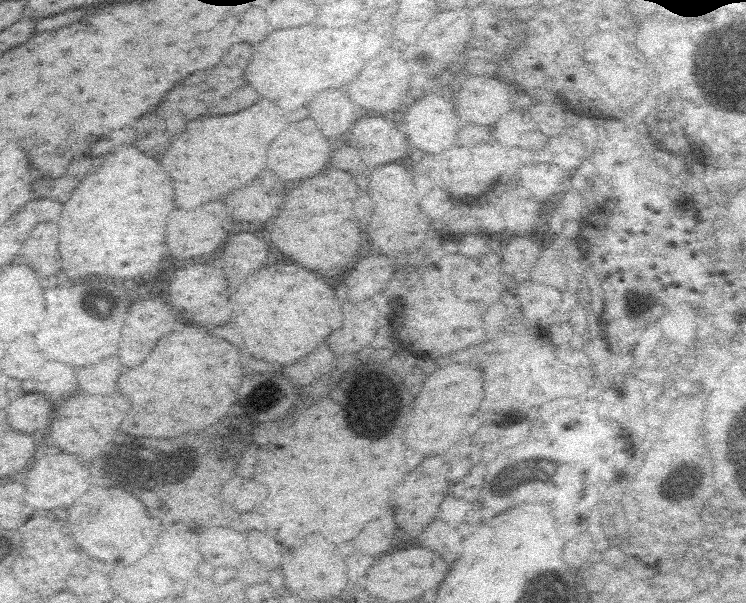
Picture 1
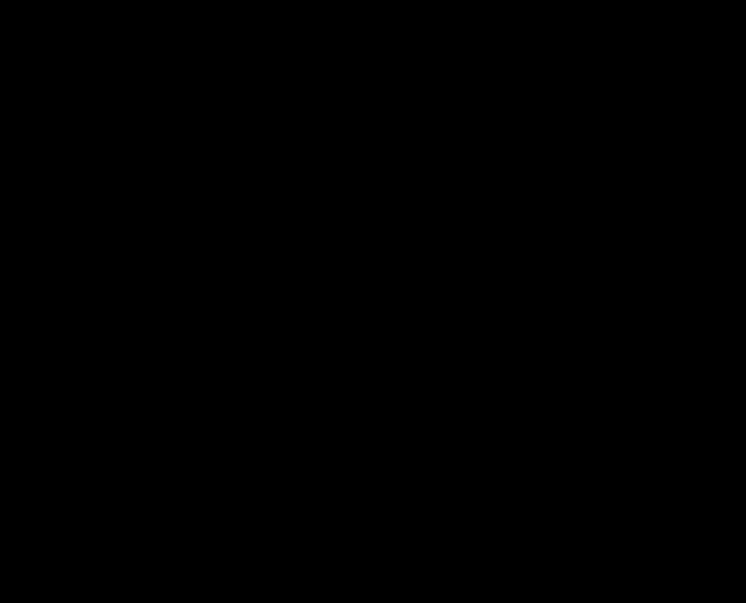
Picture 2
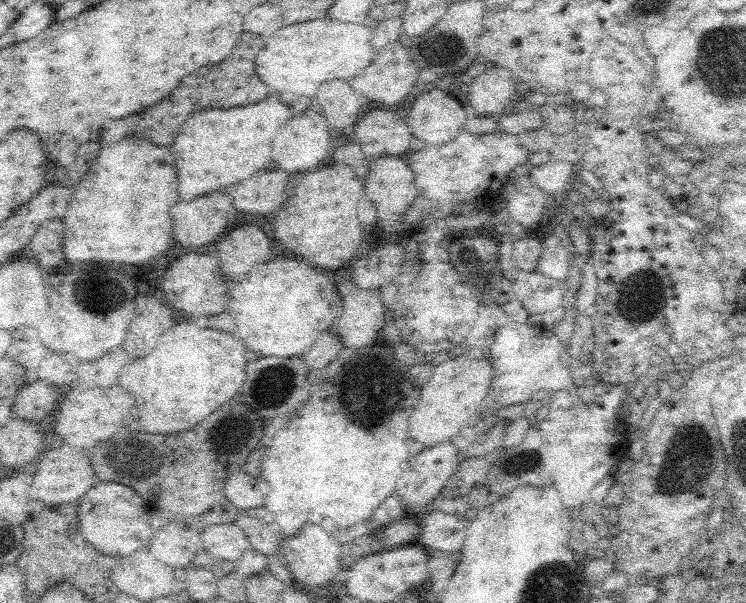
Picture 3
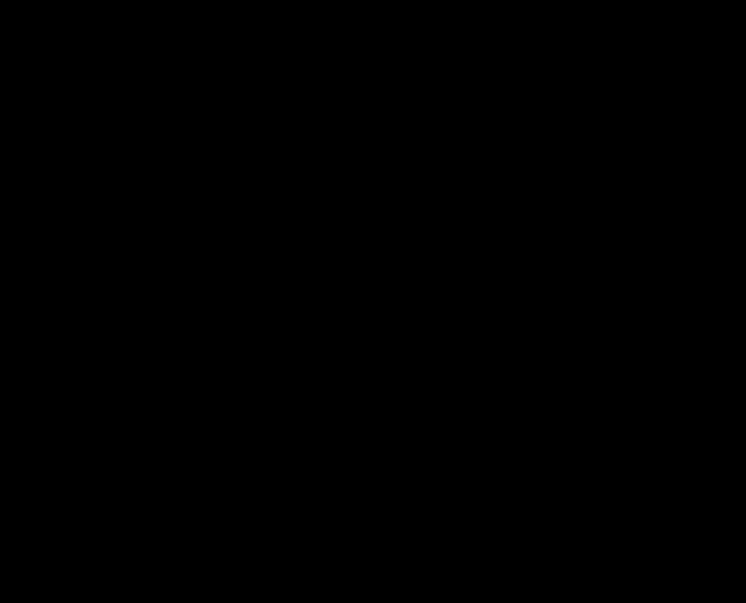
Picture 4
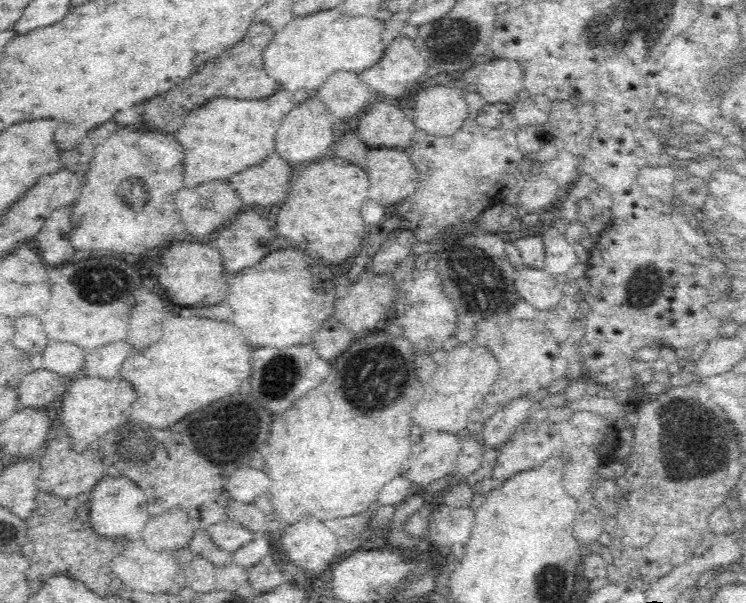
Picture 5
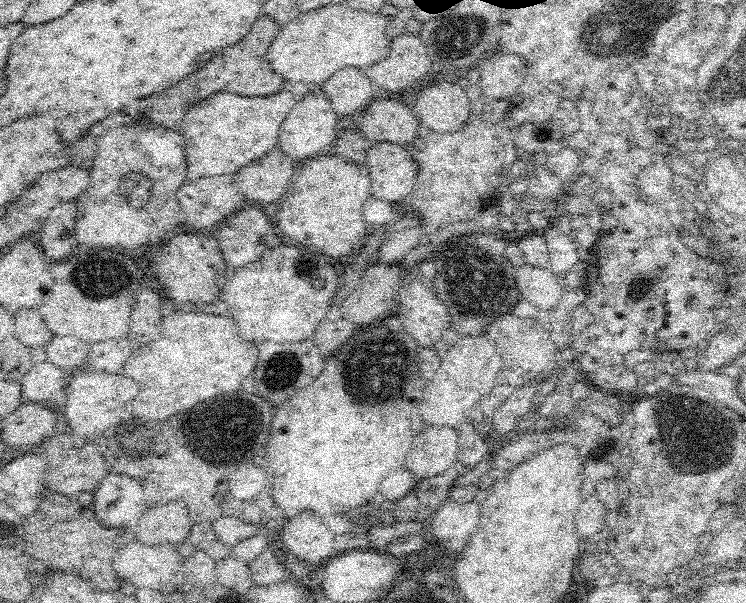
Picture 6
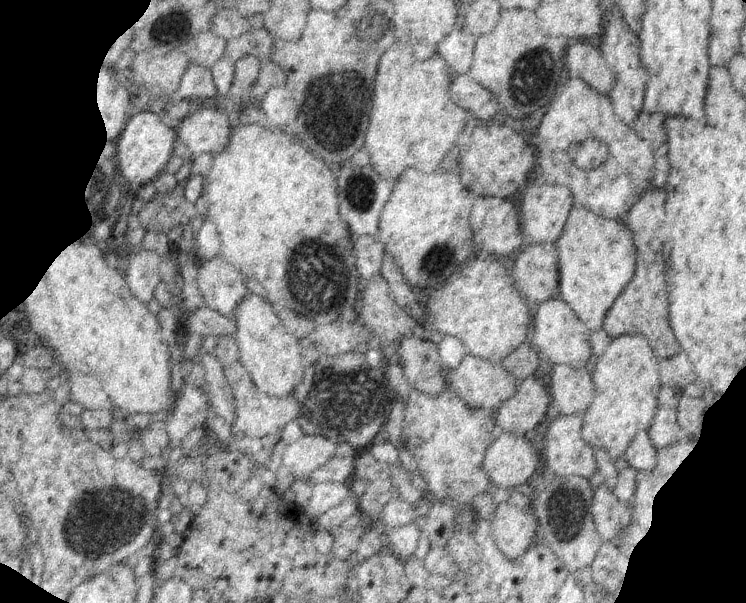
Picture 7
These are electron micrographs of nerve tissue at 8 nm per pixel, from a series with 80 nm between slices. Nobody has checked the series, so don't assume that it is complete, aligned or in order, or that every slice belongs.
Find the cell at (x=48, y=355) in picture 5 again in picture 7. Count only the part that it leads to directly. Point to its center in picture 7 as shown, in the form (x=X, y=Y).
(x=482, y=13)

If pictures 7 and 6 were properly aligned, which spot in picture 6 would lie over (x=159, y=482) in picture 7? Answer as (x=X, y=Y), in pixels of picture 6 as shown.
(x=635, y=401)

